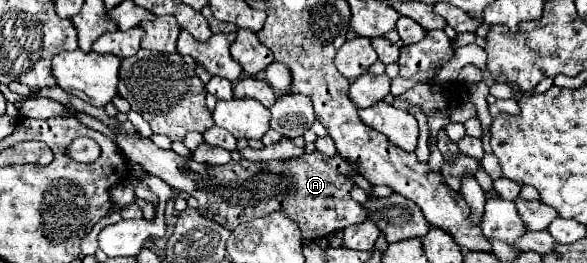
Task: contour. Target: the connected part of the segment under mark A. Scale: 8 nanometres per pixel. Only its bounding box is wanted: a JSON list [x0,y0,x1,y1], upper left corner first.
[117,132,367,240]

